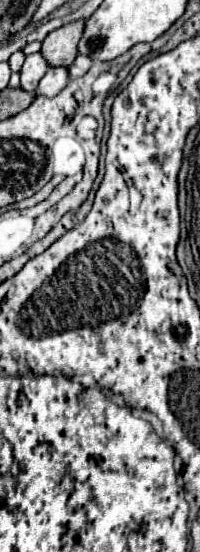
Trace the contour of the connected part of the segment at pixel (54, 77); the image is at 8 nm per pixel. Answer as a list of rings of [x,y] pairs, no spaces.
[[[49,68],[47,74],[41,78],[37,92],[47,96],[47,98],[53,98],[55,94],[59,94],[65,88],[67,82],[69,82],[69,70],[67,68]]]

